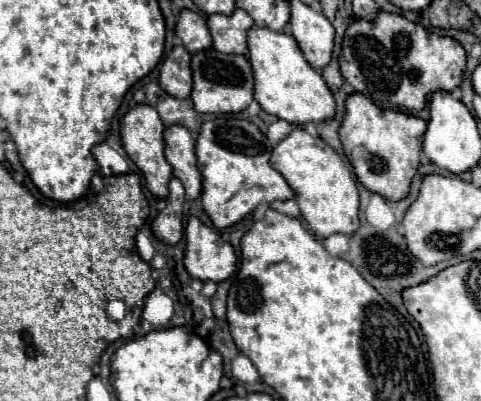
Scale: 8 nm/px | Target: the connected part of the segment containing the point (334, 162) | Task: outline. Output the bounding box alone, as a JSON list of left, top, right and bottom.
[270,127,358,237]

